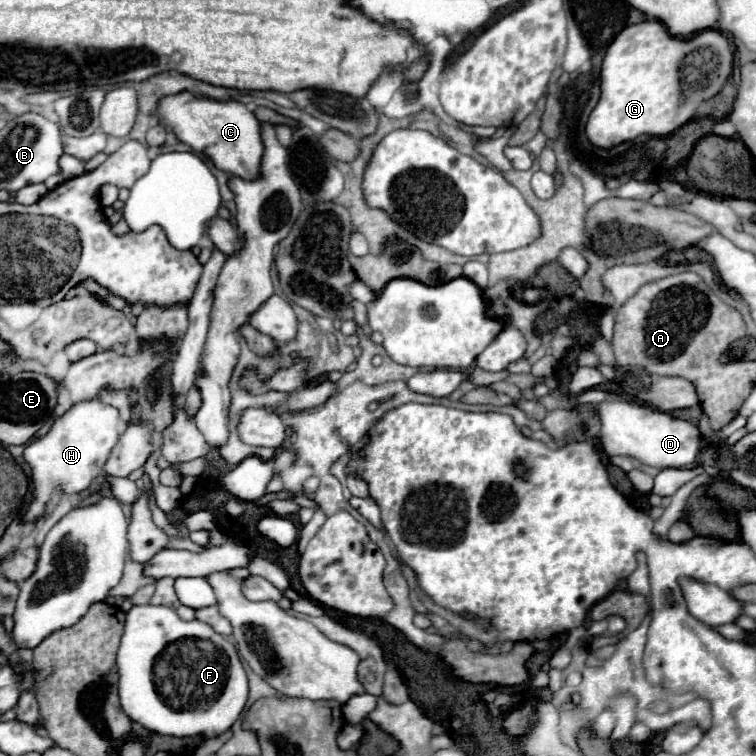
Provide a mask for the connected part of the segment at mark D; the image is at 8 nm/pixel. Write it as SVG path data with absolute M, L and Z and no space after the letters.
M609 400L599 404L601 410L601 444L603 450L613 456L631 456L647 466L655 468L685 468L697 464L701 450L701 432L687 420L673 418L671 414L651 410L625 400Z

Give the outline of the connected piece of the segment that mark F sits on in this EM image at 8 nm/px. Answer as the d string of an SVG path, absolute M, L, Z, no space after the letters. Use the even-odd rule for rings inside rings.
M133 606L117 652L119 702L125 714L167 736L217 738L241 716L249 686L235 646L201 620L181 620L171 606Z

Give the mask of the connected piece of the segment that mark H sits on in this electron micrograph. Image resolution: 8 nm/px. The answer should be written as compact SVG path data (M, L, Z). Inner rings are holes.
M89 400L71 406L63 418L57 418L53 422L53 428L47 436L31 442L25 448L23 456L33 470L35 492L33 492L31 506L23 516L23 522L31 522L39 514L45 514L51 496L59 488L71 496L83 492L89 486L89 482L97 474L101 474L101 466L109 458L111 448L117 444L121 430L123 430L123 422L119 418L119 412L113 406L103 404L101 400Z

